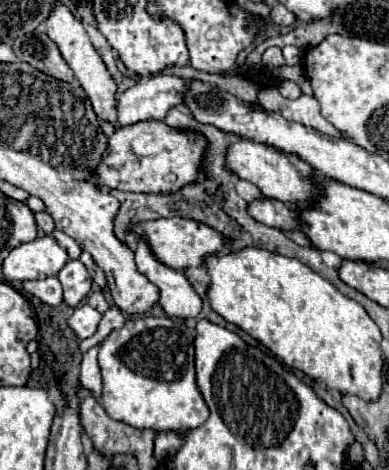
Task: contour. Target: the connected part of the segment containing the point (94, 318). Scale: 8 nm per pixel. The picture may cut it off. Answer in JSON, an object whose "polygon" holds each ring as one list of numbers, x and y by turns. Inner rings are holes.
{"polygon":[[82,304,68,318,68,326,74,330,74,334,78,338,84,340,84,338,88,338,88,336,92,336,96,332,96,328,100,324,100,316,102,314,98,310,94,310,90,304]]}

